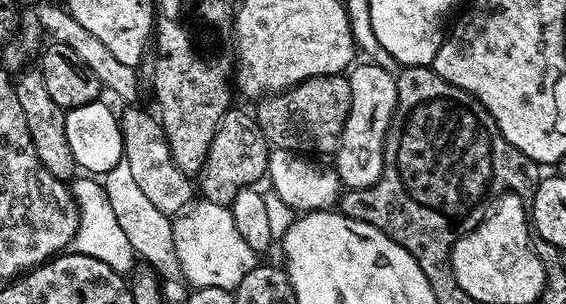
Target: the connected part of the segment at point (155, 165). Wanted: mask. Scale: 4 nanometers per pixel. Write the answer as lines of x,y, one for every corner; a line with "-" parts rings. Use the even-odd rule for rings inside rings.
129,104
124,107
125,111
120,111
119,119
122,132
122,148
124,150
124,161
131,168
132,178
139,184
140,191
148,197
159,211
168,216
177,216
189,209
195,198
195,186
191,183
190,175
184,174
179,168
179,164
175,164
173,153
169,147
169,141
165,135
165,130
161,127
160,121
156,117
153,118
145,110
140,110
140,105

